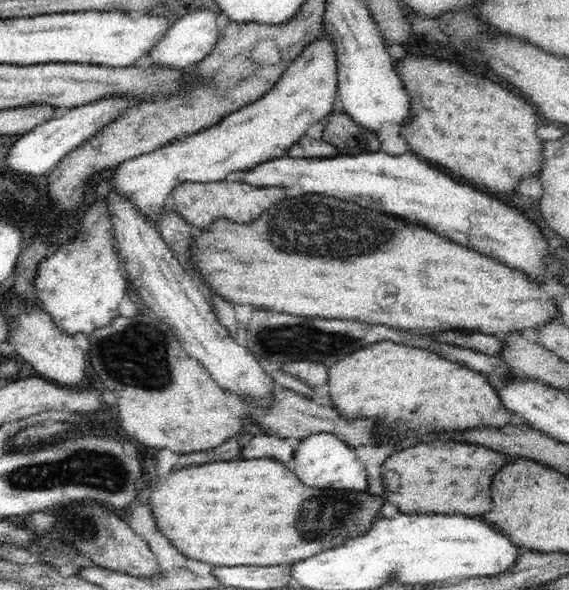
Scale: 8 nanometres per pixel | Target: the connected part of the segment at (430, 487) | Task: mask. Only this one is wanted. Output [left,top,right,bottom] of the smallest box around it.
[381,442,511,516]

